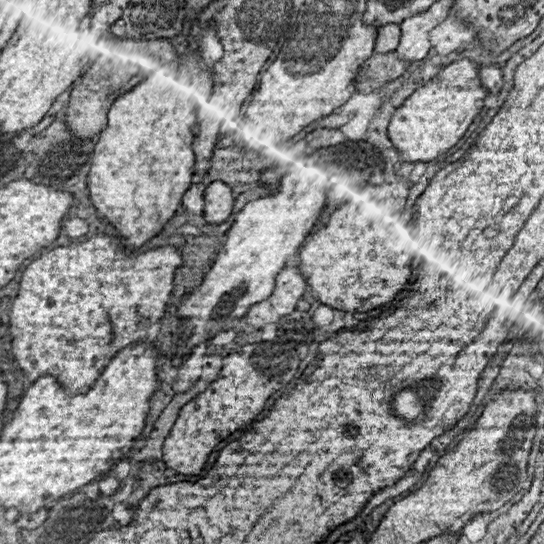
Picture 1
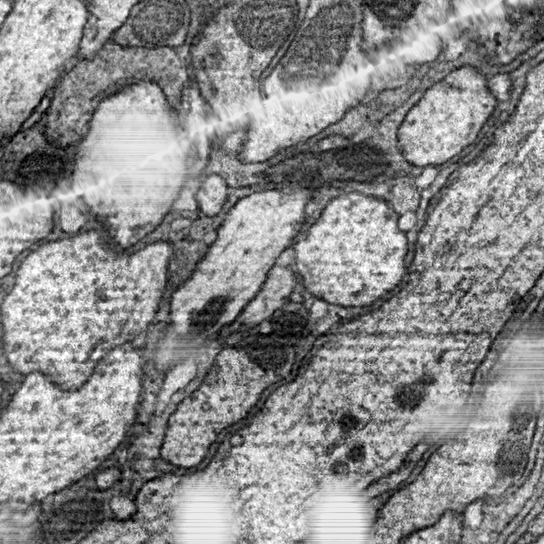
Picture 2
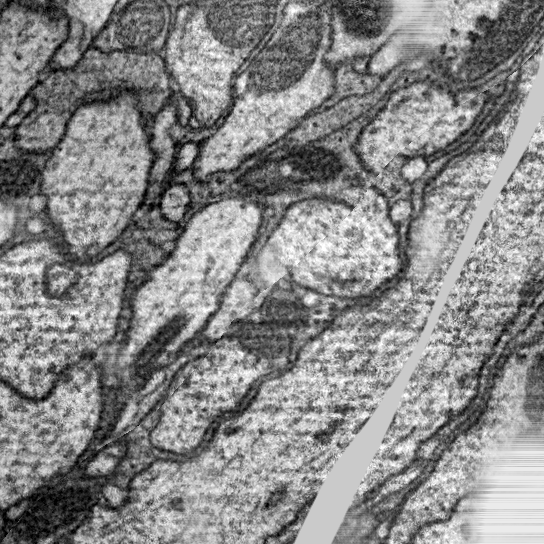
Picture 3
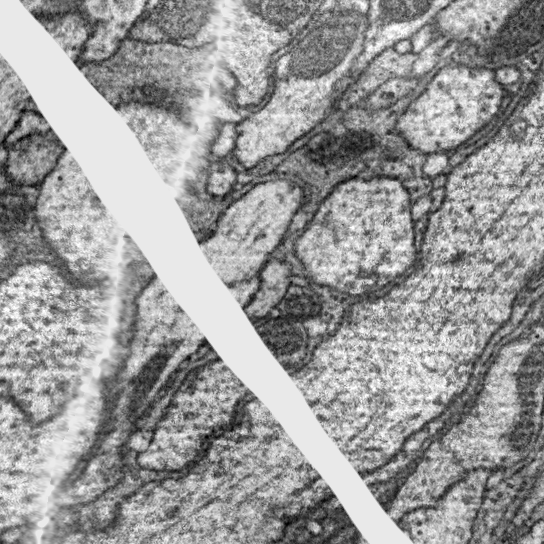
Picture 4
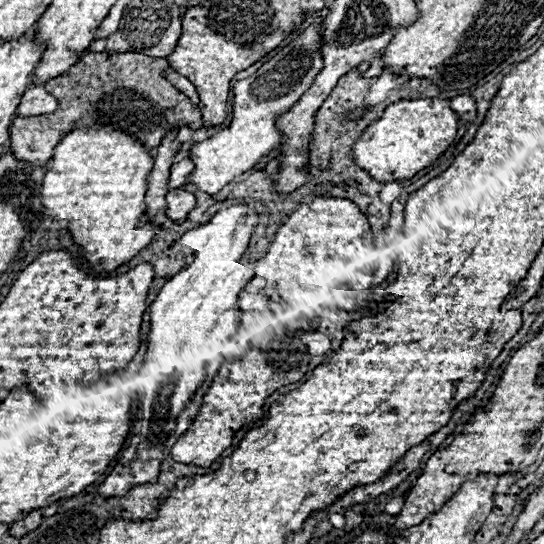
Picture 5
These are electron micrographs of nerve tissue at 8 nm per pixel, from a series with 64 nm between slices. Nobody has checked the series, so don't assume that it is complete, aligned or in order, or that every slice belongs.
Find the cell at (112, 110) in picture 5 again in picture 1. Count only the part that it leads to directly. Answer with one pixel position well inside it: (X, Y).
(90, 100)

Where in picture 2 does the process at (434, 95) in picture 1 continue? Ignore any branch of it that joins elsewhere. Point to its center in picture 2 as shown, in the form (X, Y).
(447, 120)

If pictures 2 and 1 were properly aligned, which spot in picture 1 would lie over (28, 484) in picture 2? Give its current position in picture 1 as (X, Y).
(30, 492)

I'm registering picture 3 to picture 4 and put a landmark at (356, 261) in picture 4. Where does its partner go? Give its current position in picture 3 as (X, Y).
(337, 264)

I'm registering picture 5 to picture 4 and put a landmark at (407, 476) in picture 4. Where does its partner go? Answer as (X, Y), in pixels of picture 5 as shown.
(411, 490)

